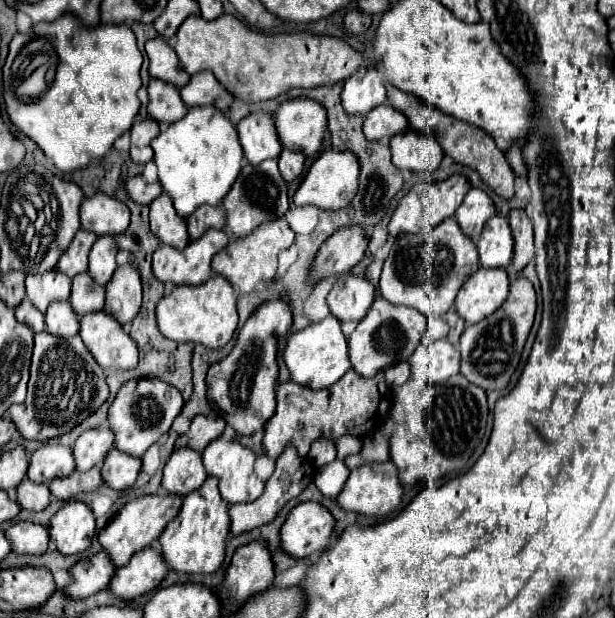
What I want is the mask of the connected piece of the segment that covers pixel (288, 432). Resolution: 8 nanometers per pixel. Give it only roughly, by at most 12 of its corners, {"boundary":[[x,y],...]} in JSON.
{"boundary":[[383,372],[311,390],[277,386],[263,450],[307,456],[317,438],[363,438],[389,416]]}

